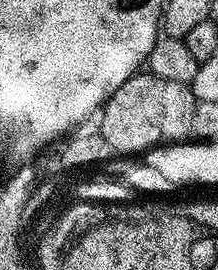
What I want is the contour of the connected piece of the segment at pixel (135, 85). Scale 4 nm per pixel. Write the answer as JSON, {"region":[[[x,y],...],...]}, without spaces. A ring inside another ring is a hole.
{"region":[[[140,72],[125,80],[103,103],[101,115],[105,120],[100,132],[110,147],[118,147],[120,156],[126,156],[130,150],[142,155],[151,147],[174,143],[189,130],[189,110],[183,107],[182,88],[175,80],[150,72]]]}

